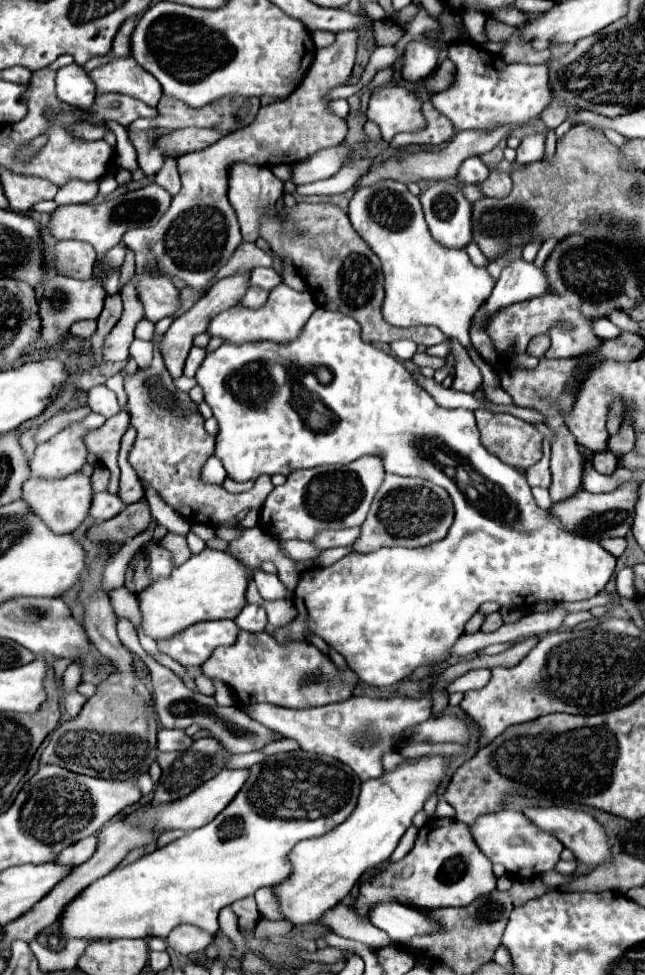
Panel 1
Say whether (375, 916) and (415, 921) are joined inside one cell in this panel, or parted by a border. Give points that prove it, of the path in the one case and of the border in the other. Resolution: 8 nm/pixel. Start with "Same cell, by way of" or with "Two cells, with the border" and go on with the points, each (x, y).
Same cell, by way of (395, 919)

